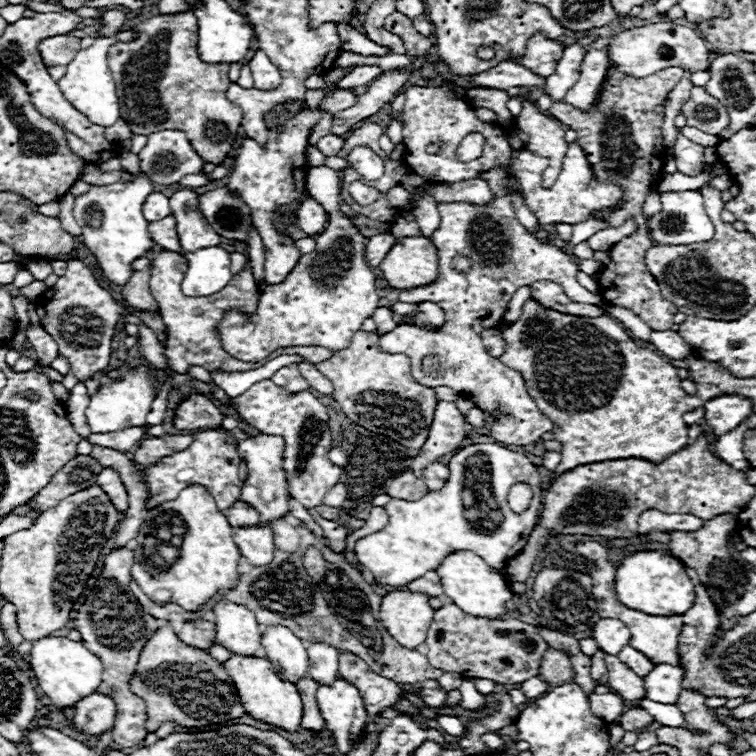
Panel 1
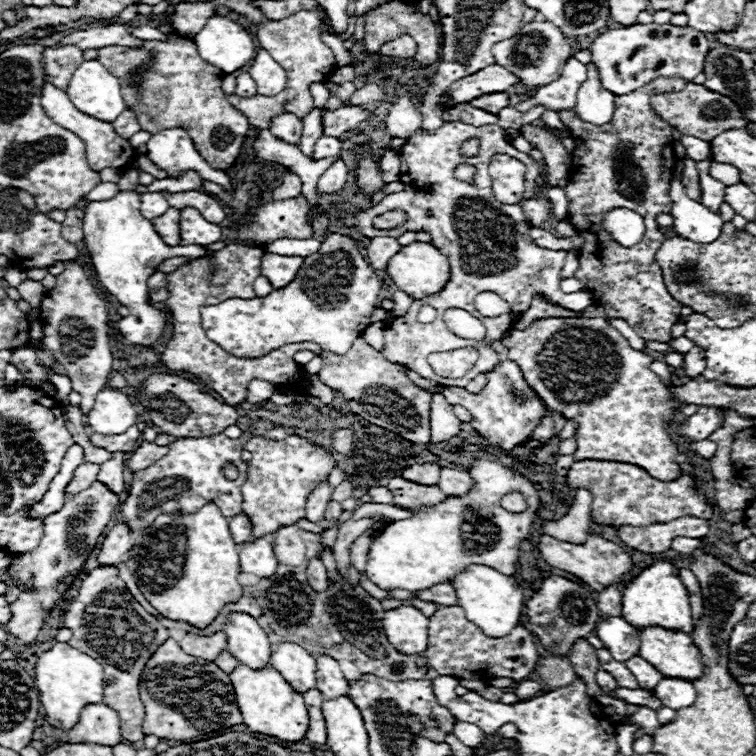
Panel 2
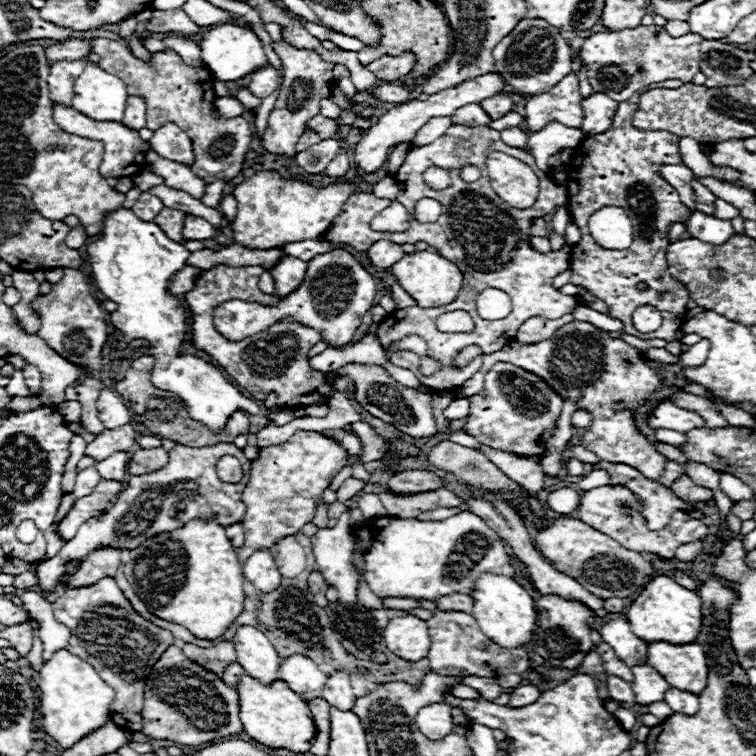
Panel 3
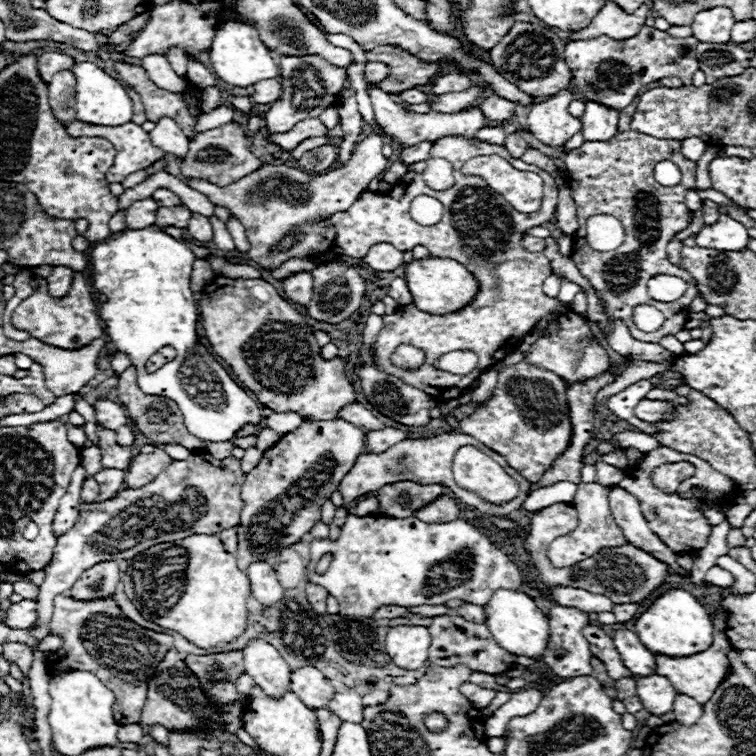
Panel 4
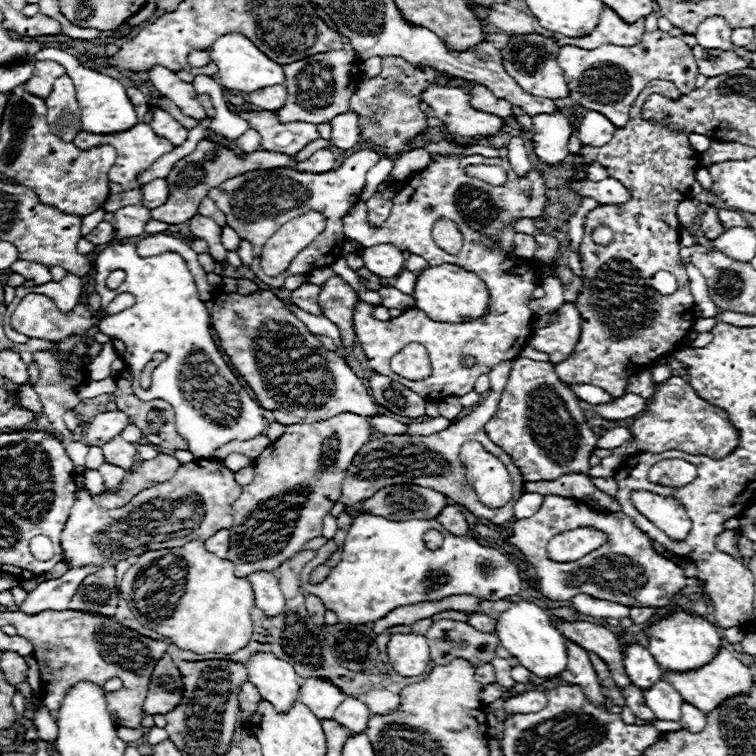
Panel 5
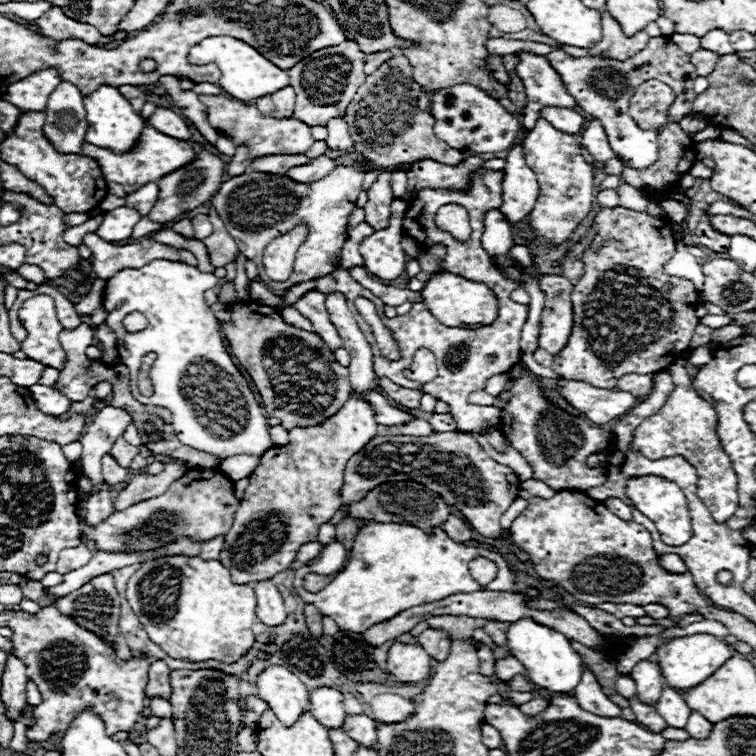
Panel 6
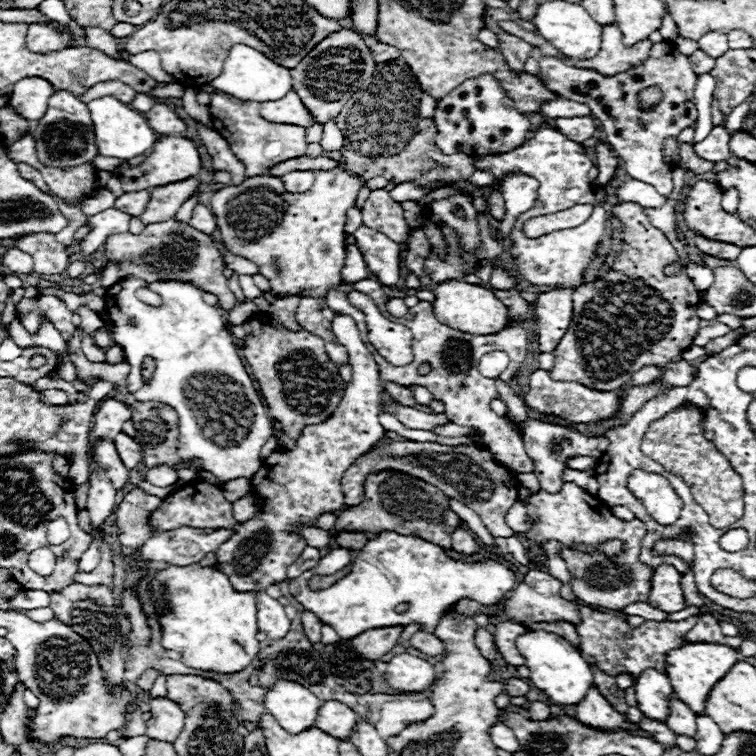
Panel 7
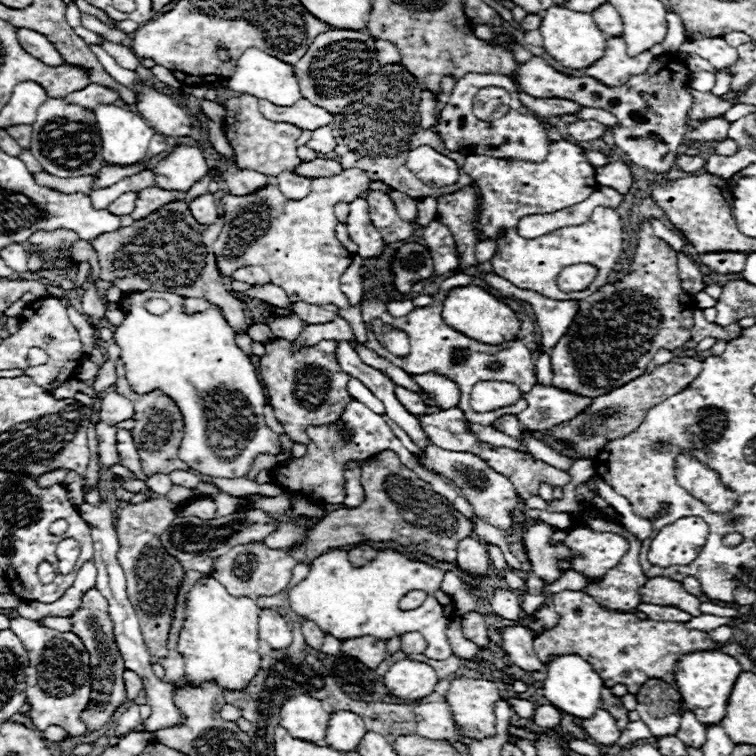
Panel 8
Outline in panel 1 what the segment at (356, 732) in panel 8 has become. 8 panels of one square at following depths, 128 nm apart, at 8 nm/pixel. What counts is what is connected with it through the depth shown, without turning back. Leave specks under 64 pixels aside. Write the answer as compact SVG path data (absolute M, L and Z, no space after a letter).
M276 624L268 626L262 634L262 646L264 656L288 676L288 680L296 680L300 676L306 676L308 672L308 652L304 642L292 634L290 628Z

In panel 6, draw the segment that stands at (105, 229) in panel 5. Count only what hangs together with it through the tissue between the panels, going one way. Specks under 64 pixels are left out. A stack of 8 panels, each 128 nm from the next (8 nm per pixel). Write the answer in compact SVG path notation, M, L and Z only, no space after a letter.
M89 233L83 239L92 250L94 256L94 272L98 278L108 280L112 278L116 272L120 272L120 268L140 268L144 264L148 264L148 260L156 260L156 258L166 258L166 260L178 260L190 266L196 266L196 256L184 248L174 248L174 246L166 246L154 240L142 240L138 244L112 246L110 242L102 240L98 234Z

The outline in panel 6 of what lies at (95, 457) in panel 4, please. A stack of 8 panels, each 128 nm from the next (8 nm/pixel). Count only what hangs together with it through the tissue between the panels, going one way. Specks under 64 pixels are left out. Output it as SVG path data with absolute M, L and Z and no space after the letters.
M104 484L104 488L98 494L92 494L88 504L86 504L86 512L88 512L88 520L92 520L92 524L98 524L100 520L106 520L112 512L112 488L108 484Z

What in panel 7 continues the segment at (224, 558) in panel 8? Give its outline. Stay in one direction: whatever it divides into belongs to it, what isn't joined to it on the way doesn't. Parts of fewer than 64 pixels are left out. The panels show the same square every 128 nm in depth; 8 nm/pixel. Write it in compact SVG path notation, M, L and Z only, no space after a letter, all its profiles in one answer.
M334 314L332 332L348 350L348 362L352 366L352 380L344 390L340 406L326 422L306 426L292 450L276 450L264 458L260 470L250 478L252 494L262 498L262 508L250 520L242 522L236 534L216 550L216 568L220 568L240 592L260 592L274 582L286 580L288 566L294 564L296 556L306 548L306 540L294 530L294 524L314 526L320 514L342 510L342 474L356 456L362 456L372 444L378 444L386 436L386 430L378 422L384 400L378 364L362 342L356 322L348 314Z

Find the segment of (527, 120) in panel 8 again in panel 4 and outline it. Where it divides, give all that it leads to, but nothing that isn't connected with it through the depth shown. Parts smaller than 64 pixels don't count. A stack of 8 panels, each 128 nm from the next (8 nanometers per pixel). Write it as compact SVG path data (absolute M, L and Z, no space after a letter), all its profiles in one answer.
M410 88L410 90L404 90L398 94L398 100L400 102L406 102L406 104L422 104L422 102L428 102L430 100L430 94L426 92L420 92L416 88Z

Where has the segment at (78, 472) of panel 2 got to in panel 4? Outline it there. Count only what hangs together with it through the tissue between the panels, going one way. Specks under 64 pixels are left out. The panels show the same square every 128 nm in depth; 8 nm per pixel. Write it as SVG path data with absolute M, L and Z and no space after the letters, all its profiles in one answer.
M94 478L84 480L84 484L82 484L82 500L84 502L92 502L94 498L97 498L99 492L99 484Z

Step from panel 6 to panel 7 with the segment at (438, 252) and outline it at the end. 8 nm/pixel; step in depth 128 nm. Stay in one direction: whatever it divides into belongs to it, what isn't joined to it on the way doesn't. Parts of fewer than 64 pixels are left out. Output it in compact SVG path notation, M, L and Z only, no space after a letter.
M444 226L442 228L444 240L448 242L448 260L426 260L424 272L430 276L432 282L444 282L444 280L458 280L464 276L462 260L458 256L458 238L456 234Z

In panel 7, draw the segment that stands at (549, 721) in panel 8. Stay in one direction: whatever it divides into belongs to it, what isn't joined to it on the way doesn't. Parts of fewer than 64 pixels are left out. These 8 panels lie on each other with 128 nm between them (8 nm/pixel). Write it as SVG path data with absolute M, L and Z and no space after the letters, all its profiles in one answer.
M532 702L528 706L528 716L532 720L548 720L552 714L550 714L550 708L544 702Z

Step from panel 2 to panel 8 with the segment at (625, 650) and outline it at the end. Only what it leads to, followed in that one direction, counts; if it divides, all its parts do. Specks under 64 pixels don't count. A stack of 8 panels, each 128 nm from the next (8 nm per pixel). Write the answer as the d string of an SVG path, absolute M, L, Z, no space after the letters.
M648 678L636 694L636 712L654 736L674 736L680 728L682 696L660 678Z

